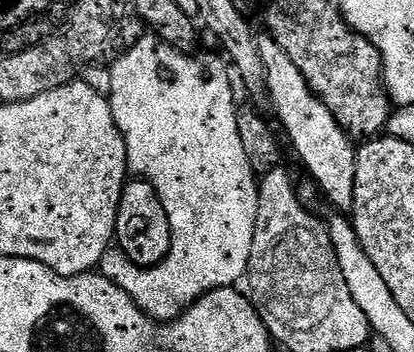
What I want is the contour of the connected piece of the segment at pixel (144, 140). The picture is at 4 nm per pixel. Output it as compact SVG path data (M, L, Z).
M143 36L132 49L114 59L111 66L88 66L80 75L81 81L86 82L92 92L108 95L112 116L126 145L129 173L135 179L150 182L152 188L156 188L156 196L160 196L160 204L164 204L164 212L168 212L172 248L160 265L137 266L117 248L107 250L100 263L102 275L126 292L149 318L159 324L178 319L183 310L208 291L224 290L238 284L241 278L243 281L250 269L252 236L256 228L259 179L252 176L248 156L244 156L240 144L231 71L221 57L194 56L172 48L157 36Z

